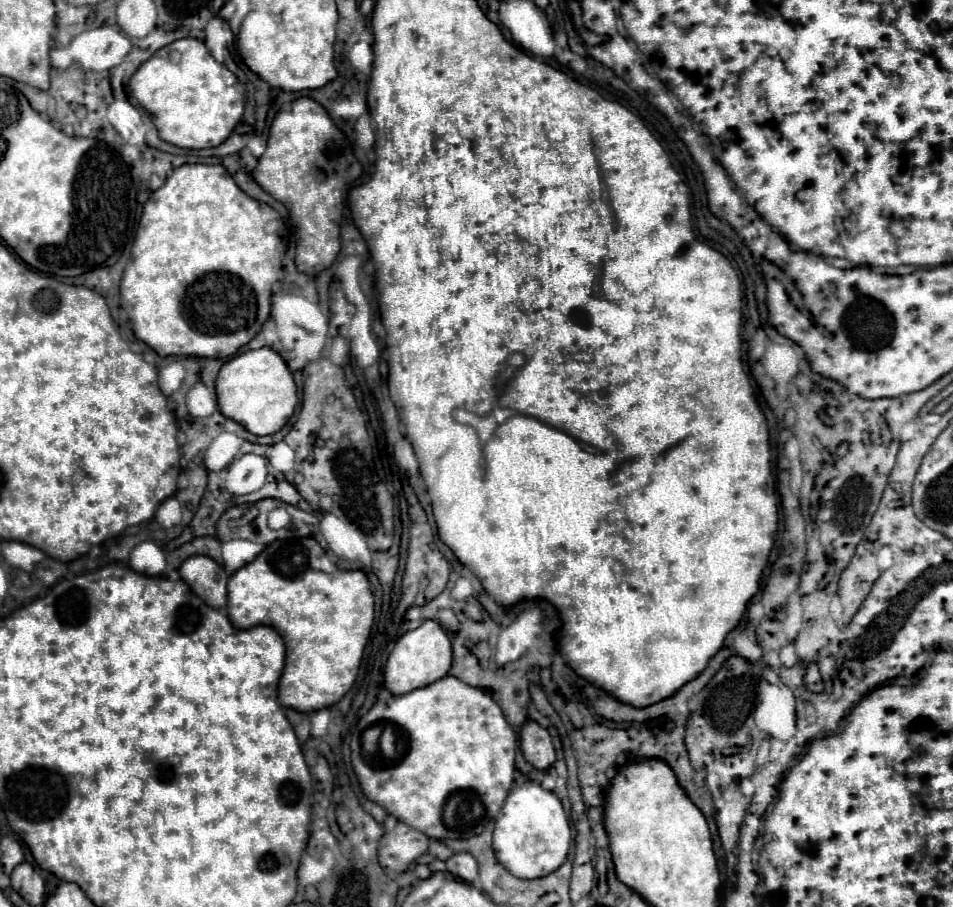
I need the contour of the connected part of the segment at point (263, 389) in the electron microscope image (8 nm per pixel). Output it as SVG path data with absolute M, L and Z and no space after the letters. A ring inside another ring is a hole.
M270 347L240 353L228 359L216 379L220 413L234 419L254 435L272 435L292 417L298 395L286 361Z

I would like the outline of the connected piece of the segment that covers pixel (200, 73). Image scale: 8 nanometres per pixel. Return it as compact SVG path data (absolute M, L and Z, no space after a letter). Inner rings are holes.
M192 37L178 39L156 51L138 67L128 88L130 100L134 97L139 106L150 113L160 139L184 149L220 145L228 139L244 113L243 84L210 55L204 41Z

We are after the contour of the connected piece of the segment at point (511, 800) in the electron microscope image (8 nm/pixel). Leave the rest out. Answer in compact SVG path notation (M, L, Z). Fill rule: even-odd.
M536 781L524 783L512 791L496 819L492 848L496 859L520 879L536 879L554 873L568 855L572 831L560 799L552 791L544 791Z

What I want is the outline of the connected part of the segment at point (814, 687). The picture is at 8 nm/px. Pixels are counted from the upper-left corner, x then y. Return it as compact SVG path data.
M810 663L810 665L808 665L806 675L804 675L804 685L806 685L806 689L812 691L812 693L822 693L822 691L824 691L822 677L820 677L820 673L818 673L816 663Z

